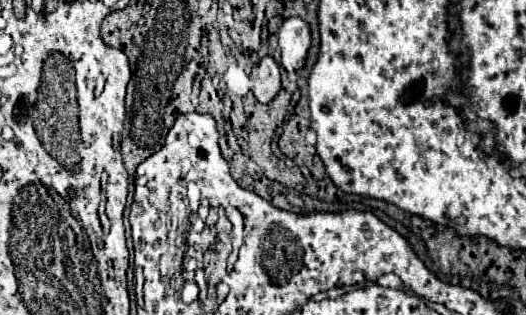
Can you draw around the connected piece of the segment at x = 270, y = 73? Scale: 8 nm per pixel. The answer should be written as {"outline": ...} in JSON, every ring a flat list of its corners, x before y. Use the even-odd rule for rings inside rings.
{"outline":[[263,57,251,71,251,81,253,81,253,95,257,97,259,103,269,103,281,89,281,79,279,79,279,65,275,63,273,57]]}

